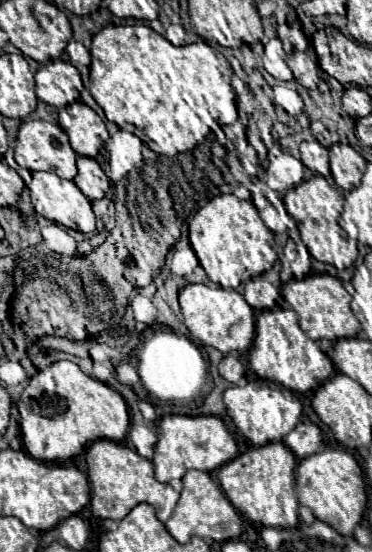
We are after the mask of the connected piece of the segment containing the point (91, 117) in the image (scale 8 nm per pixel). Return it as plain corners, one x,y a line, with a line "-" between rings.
74,101
58,110
59,125
70,137
70,145
78,155
96,157
108,139
104,121
82,101

